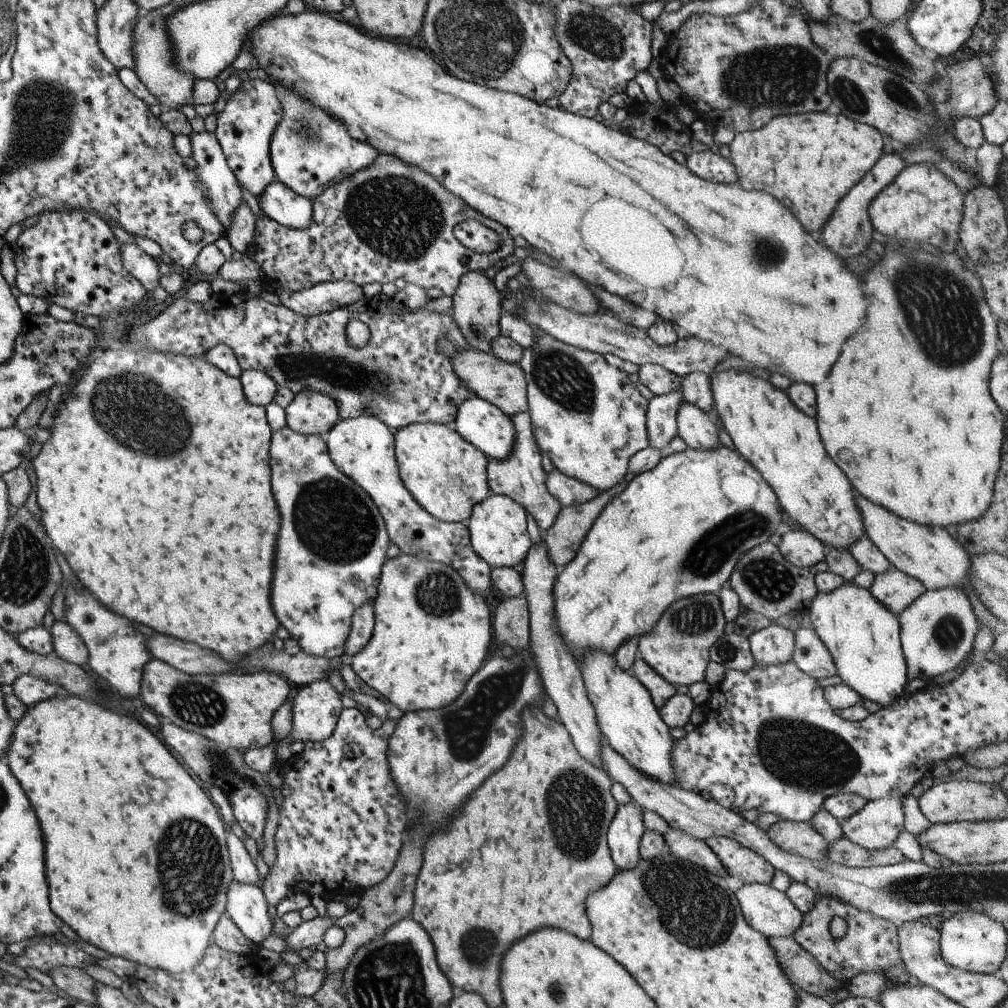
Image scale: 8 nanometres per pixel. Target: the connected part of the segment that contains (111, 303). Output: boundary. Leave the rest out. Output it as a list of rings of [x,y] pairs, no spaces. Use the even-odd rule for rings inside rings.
[[[74,209],[71,212],[44,211],[38,216],[37,224],[24,228],[15,240],[21,250],[21,256],[15,256],[15,287],[18,292],[93,318],[117,318],[123,310],[133,308],[145,296],[145,288],[121,266],[120,244],[113,238],[111,226],[97,215]]]

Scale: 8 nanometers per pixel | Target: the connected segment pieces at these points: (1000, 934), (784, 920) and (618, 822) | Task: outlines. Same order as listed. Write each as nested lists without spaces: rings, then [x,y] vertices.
[[[971,910],[954,913],[944,920],[939,930],[939,956],[947,966],[955,967],[969,973],[994,974],[1001,965],[1007,949],[1007,932],[1005,927],[985,914]]]
[[[744,884],[734,894],[745,923],[767,939],[792,936],[803,922],[797,906],[770,885]]]
[[[621,804],[607,830],[607,846],[616,870],[631,870],[639,862],[638,848],[645,830],[642,810],[635,804]]]

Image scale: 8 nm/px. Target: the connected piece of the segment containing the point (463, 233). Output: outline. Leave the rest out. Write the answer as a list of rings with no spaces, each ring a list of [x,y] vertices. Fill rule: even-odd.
[[[468,219],[455,224],[452,234],[459,244],[477,254],[489,254],[501,246],[499,235],[477,220]]]

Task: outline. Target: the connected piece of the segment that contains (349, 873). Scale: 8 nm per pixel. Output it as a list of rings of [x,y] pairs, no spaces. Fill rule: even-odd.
[[[345,708],[339,714],[335,729],[329,738],[321,740],[321,742],[313,742],[313,740],[305,740],[303,742],[303,752],[297,756],[292,756],[287,763],[276,763],[276,769],[281,776],[281,805],[277,806],[279,818],[277,828],[273,835],[273,846],[275,847],[274,864],[268,868],[267,874],[263,879],[261,886],[263,897],[268,906],[275,909],[275,906],[293,893],[303,893],[308,897],[319,896],[326,903],[337,895],[357,894],[363,892],[367,888],[374,886],[387,877],[397,860],[399,850],[402,844],[403,833],[407,825],[407,816],[405,816],[405,802],[401,800],[399,792],[395,790],[395,784],[389,776],[389,766],[387,766],[387,744],[389,738],[396,728],[396,722],[389,718],[385,718],[379,728],[373,730],[365,724],[365,716],[357,710],[357,708]]]

